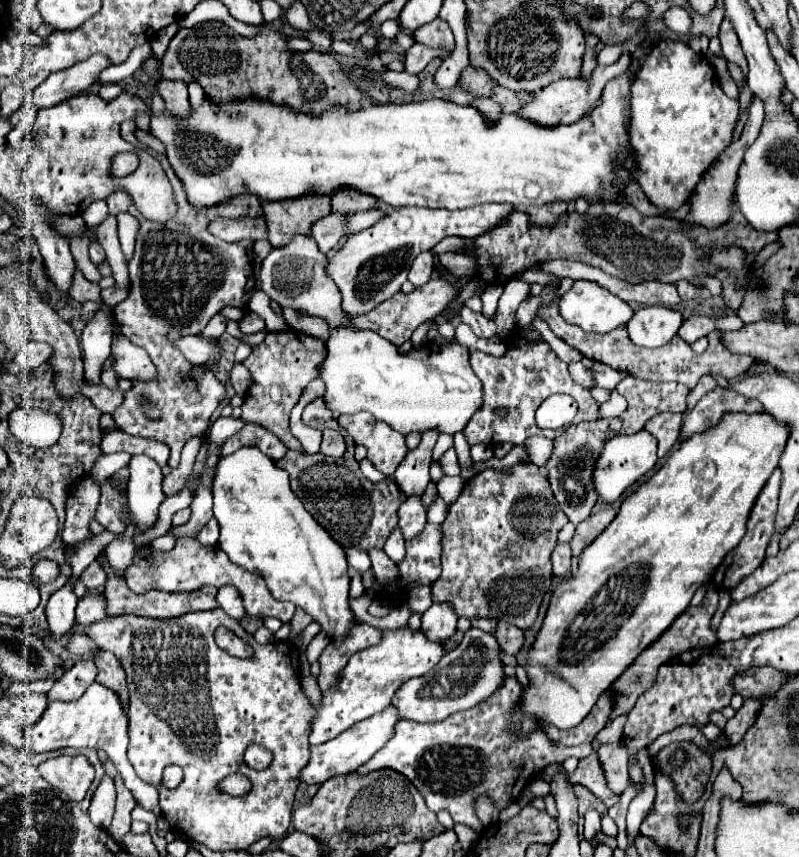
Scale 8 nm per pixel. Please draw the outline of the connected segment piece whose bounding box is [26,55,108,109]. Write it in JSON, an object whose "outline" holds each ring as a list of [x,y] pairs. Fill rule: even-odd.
{"outline":[[[92,55],[90,59],[76,63],[70,69],[50,75],[44,83],[40,83],[32,91],[32,95],[26,101],[38,109],[48,109],[52,105],[58,105],[64,99],[88,91],[104,67],[108,67],[108,59],[102,55]]]}

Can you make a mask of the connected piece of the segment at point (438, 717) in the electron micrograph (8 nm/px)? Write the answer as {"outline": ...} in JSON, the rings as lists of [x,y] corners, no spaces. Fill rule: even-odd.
{"outline":[[[470,629],[464,633],[462,643],[446,653],[440,663],[422,677],[408,679],[392,699],[392,703],[400,709],[402,719],[418,721],[418,723],[436,723],[452,715],[454,711],[468,711],[476,707],[480,701],[494,695],[504,683],[504,663],[500,659],[500,645],[496,637],[484,633],[480,629]]]}

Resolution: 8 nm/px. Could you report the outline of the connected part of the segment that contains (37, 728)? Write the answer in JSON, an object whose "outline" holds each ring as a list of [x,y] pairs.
{"outline":[[[92,683],[86,693],[70,703],[64,701],[52,701],[42,715],[42,719],[26,727],[26,749],[42,753],[52,749],[64,749],[64,747],[92,747],[92,749],[104,749],[108,759],[116,765],[118,775],[122,777],[124,785],[134,795],[136,803],[148,811],[152,811],[156,817],[160,817],[158,807],[158,791],[156,787],[144,783],[136,777],[132,765],[126,759],[126,747],[128,747],[128,717],[124,713],[124,705],[120,703],[120,697],[102,683]]]}

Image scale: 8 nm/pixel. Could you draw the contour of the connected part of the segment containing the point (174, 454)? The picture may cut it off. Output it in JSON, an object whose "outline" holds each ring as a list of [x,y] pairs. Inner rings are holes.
{"outline":[[[166,155],[156,157],[166,175],[172,181],[174,195],[178,201],[178,215],[168,223],[152,223],[146,221],[136,209],[132,199],[128,199],[126,191],[114,191],[107,199],[108,211],[118,215],[120,211],[130,211],[140,221],[140,231],[136,237],[136,251],[128,263],[130,271],[130,295],[118,303],[112,313],[116,323],[120,325],[120,333],[128,337],[138,347],[146,349],[154,365],[158,367],[158,377],[152,383],[134,383],[130,391],[124,393],[124,403],[118,407],[112,417],[116,425],[130,435],[150,437],[170,448],[168,465],[175,469],[179,466],[184,443],[200,435],[206,439],[204,431],[208,427],[210,415],[216,411],[218,403],[226,397],[226,387],[216,377],[206,379],[190,379],[192,363],[180,355],[178,349],[172,347],[172,341],[184,335],[198,335],[204,325],[220,311],[224,305],[232,305],[238,309],[246,307],[246,299],[256,291],[256,279],[252,277],[252,239],[244,239],[240,243],[226,243],[208,233],[208,223],[218,217],[242,217],[242,215],[264,215],[260,203],[252,195],[244,195],[244,199],[232,199],[232,203],[222,203],[220,207],[206,207],[204,211],[196,211],[188,197],[184,195],[184,183],[180,183],[178,175],[172,173],[172,165]],[[146,407],[156,407],[162,411],[162,417],[150,425]]]}

